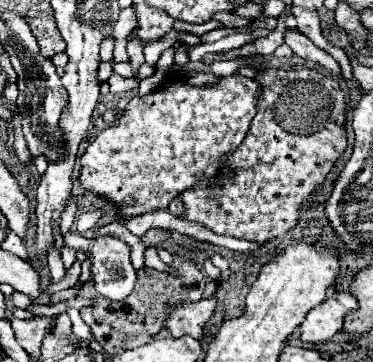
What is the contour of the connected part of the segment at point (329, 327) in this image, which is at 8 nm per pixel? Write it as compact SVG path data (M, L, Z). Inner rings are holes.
M338 292L338 296L326 298L320 306L312 308L306 314L304 324L290 336L290 340L302 340L302 342L326 342L330 340L344 322L344 316L348 310L356 308L356 298L350 292Z

